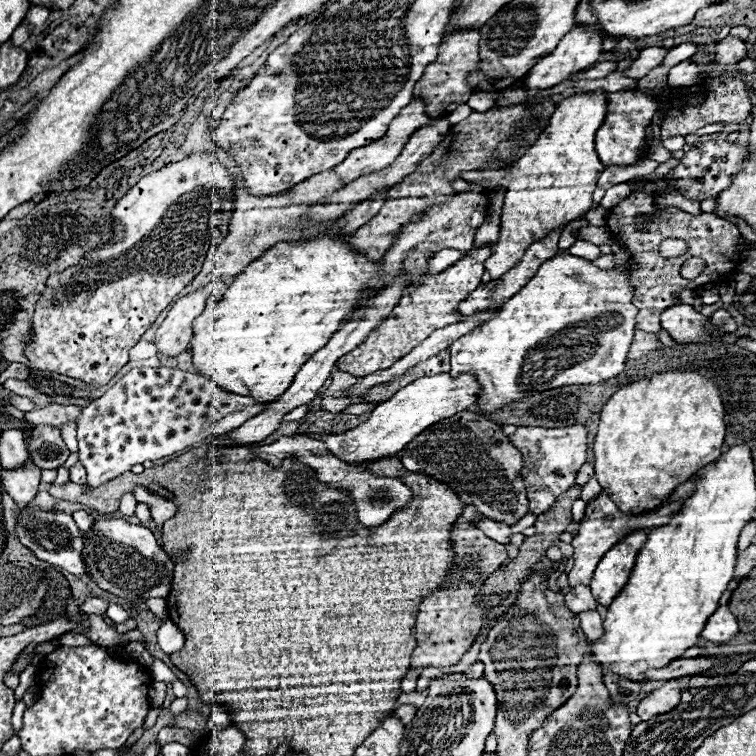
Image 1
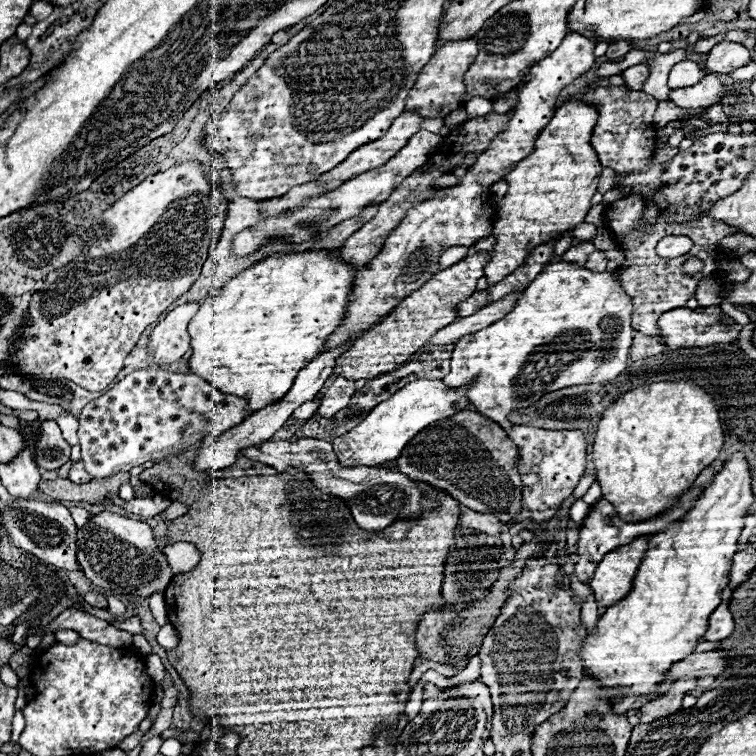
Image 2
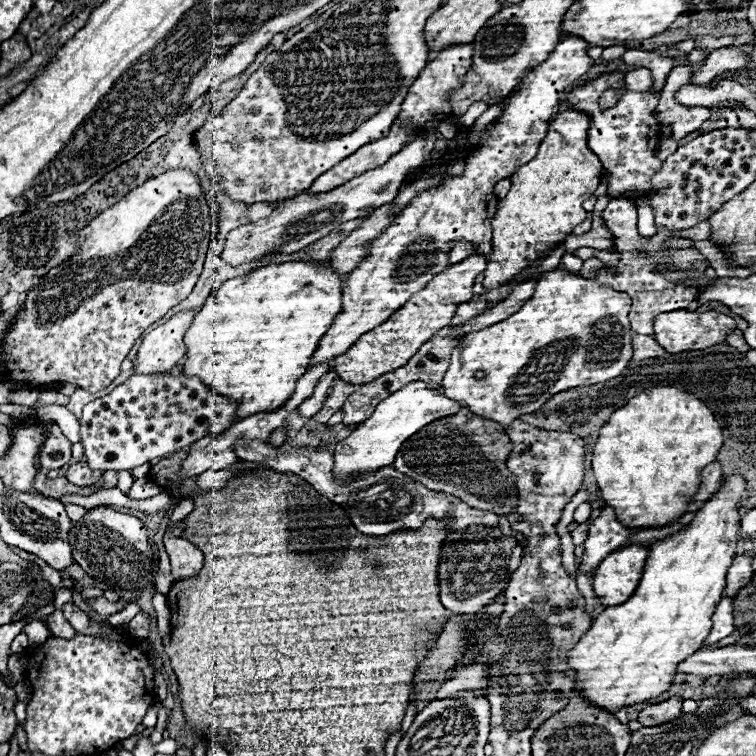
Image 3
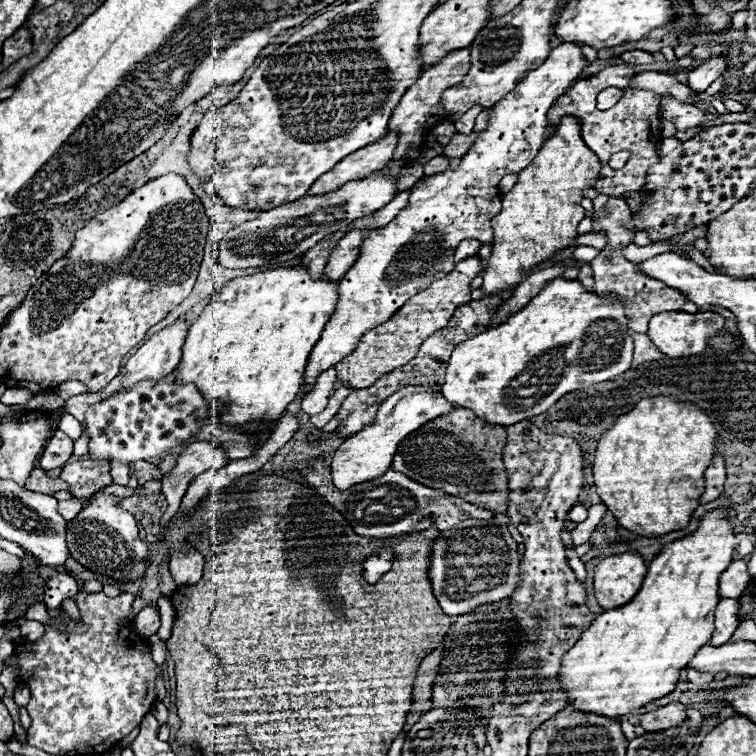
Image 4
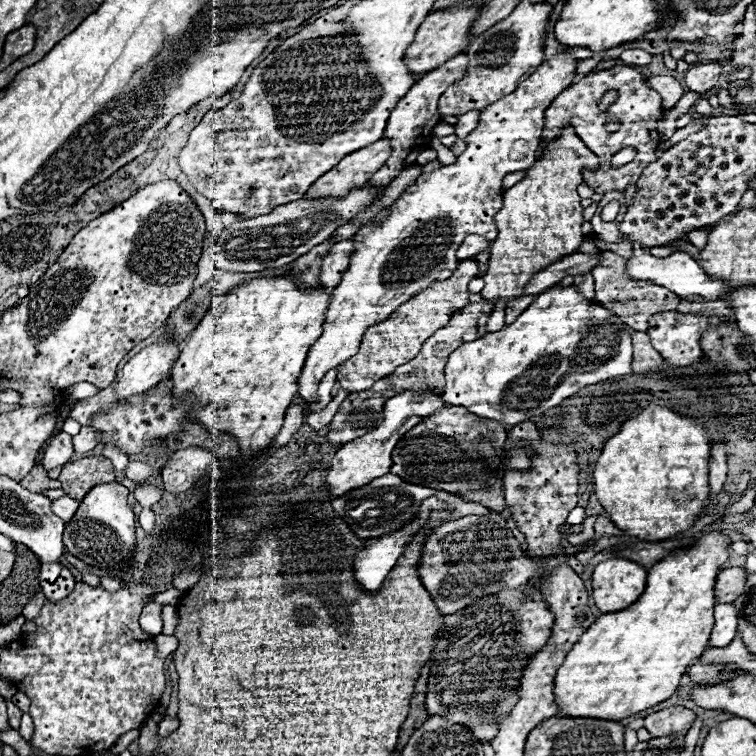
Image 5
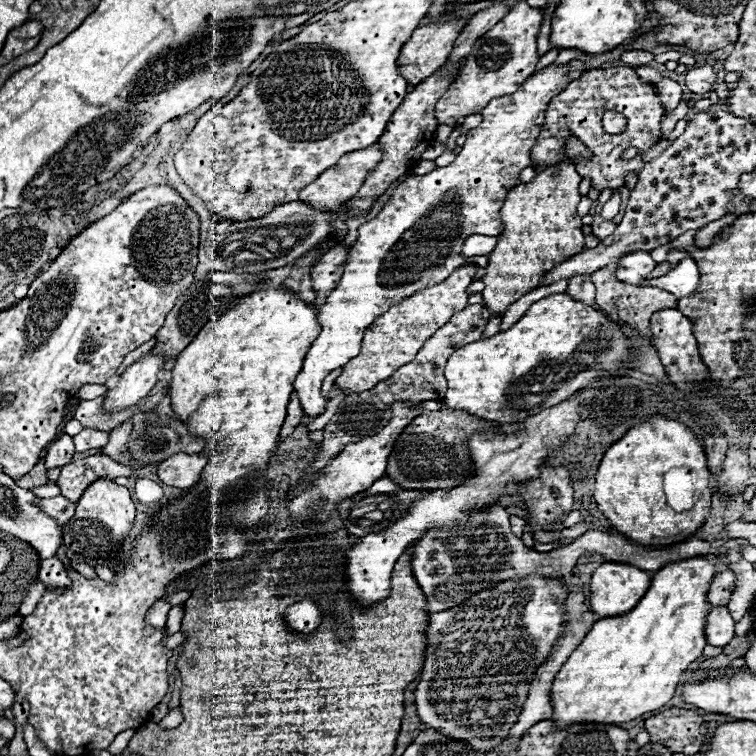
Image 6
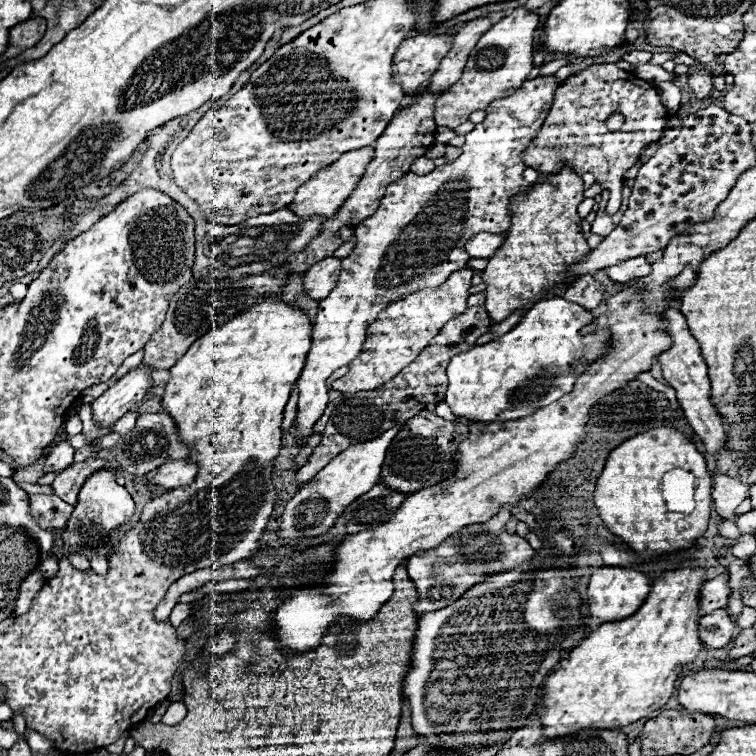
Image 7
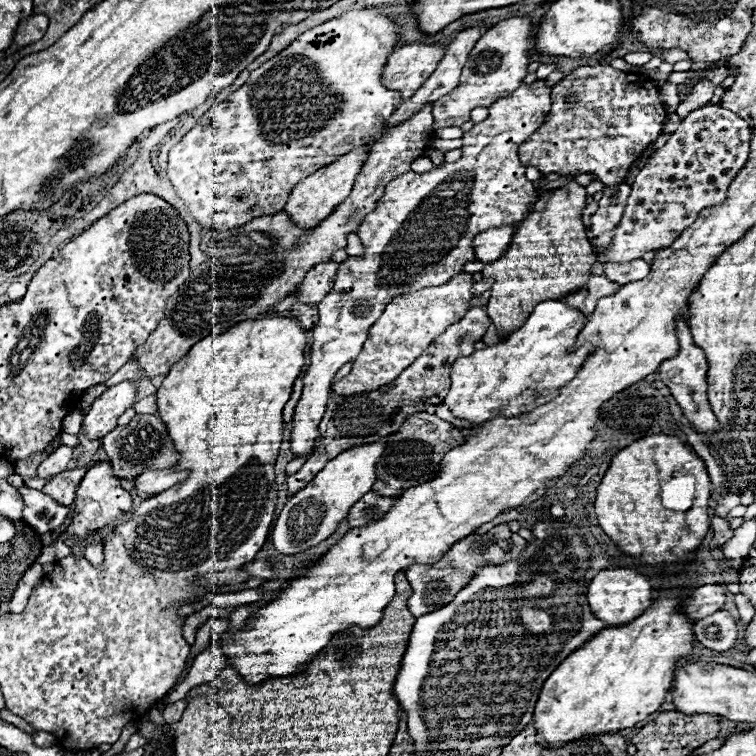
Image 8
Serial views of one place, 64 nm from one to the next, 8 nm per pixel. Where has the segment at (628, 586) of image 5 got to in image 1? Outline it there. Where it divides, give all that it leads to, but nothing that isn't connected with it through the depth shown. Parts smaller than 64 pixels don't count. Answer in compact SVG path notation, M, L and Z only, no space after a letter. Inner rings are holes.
M636 530L604 554L590 582L592 596L598 604L610 606L612 600L622 592L630 578L630 570L636 564L636 554L646 544L646 538L646 532Z

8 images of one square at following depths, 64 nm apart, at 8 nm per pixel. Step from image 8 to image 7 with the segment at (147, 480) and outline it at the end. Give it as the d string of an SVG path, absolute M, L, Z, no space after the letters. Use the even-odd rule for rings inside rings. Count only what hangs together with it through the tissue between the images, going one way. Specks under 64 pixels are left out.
M176 460L176 462L162 464L160 468L144 474L142 482L154 488L170 490L170 488L178 488L194 482L194 476L196 476L196 464L186 460Z

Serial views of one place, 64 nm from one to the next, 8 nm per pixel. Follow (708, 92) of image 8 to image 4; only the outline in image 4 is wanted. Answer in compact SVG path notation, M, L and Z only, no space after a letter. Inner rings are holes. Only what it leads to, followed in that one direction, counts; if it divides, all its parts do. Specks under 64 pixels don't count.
M712 56L704 64L688 72L688 86L696 92L704 92L716 78L722 76L722 72L726 70L726 62L726 56Z

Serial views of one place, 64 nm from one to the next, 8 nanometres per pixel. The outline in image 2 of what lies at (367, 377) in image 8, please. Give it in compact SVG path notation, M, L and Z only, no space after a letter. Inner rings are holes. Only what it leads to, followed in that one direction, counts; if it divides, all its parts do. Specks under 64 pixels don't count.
M476 252L462 262L440 270L434 274L422 290L410 294L404 298L402 304L398 304L380 324L376 324L372 330L362 334L350 350L346 350L334 366L334 374L344 376L348 380L372 380L378 378L380 374L396 370L402 362L406 362L412 354L422 348L430 336L434 336L442 326L448 326L458 318L456 304L464 302L470 294L476 292L476 280L484 276L484 266L488 262L490 254L488 252Z

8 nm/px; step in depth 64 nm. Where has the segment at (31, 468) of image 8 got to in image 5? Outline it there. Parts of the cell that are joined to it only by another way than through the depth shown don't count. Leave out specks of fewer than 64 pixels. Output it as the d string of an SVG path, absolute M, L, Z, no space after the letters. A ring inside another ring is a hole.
M38 464L38 466L34 466L34 470L30 470L30 474L26 478L22 478L22 486L28 488L30 492L42 492L48 488L60 488L62 484L58 480L50 480L46 470Z

